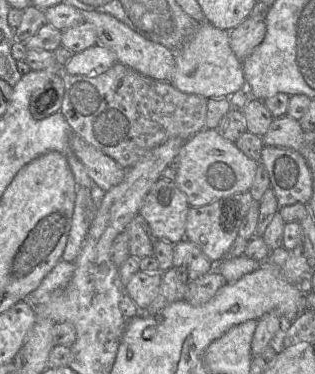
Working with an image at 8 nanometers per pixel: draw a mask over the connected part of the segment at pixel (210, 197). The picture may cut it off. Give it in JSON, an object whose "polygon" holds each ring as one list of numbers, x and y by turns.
{"polygon":[[204,128,190,137,174,161,177,187,186,195,191,207,200,207,233,194,249,191,258,162,245,155,235,144,222,137,216,129]]}

